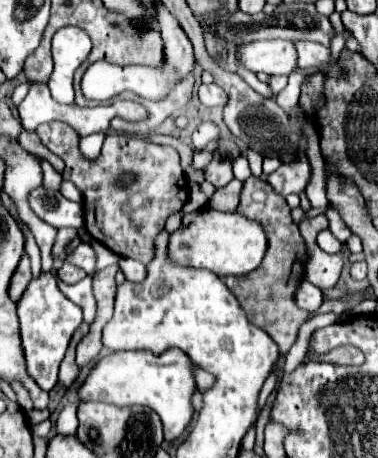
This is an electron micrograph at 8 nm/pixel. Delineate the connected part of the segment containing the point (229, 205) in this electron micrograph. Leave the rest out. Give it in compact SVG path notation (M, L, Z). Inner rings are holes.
M232 179L226 187L220 187L210 199L208 199L208 207L216 209L216 211L236 211L238 201L240 201L240 191L242 191L242 181Z

